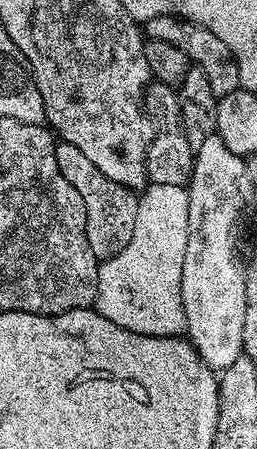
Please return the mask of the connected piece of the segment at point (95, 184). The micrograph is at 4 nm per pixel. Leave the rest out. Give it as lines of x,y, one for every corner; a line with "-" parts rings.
59,142
54,152
56,165
64,181
68,181
68,185
72,185
76,193
80,193
80,201
84,201
88,249
92,249
92,253
100,261
116,257
116,253
120,253
126,248
128,241
132,241
139,196
131,188
104,177
104,173
100,173
100,169
92,165
90,158
80,153
76,145

